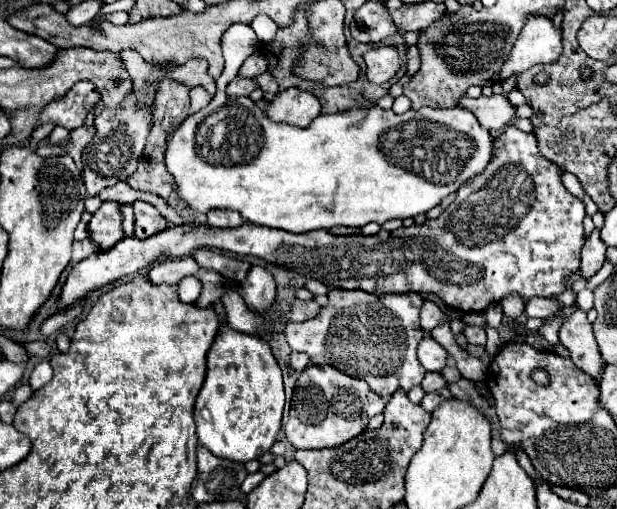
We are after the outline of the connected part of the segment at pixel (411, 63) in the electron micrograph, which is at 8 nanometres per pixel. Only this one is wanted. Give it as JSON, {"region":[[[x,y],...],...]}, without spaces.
{"region":[[[410,46],[406,52],[406,68],[408,68],[408,76],[414,76],[420,68],[420,56],[418,56],[416,46]]]}

